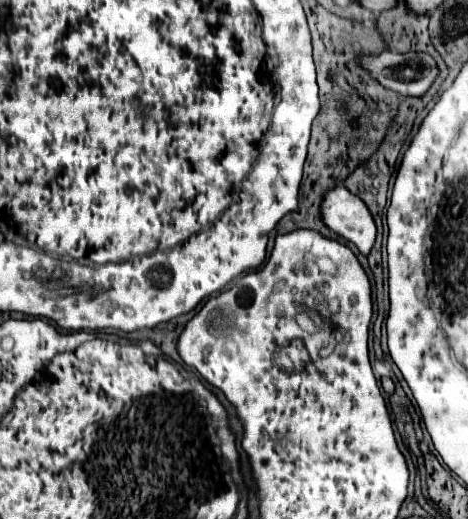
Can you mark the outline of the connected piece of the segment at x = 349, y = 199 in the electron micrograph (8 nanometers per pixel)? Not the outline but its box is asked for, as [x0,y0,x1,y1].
[321,185,377,255]

